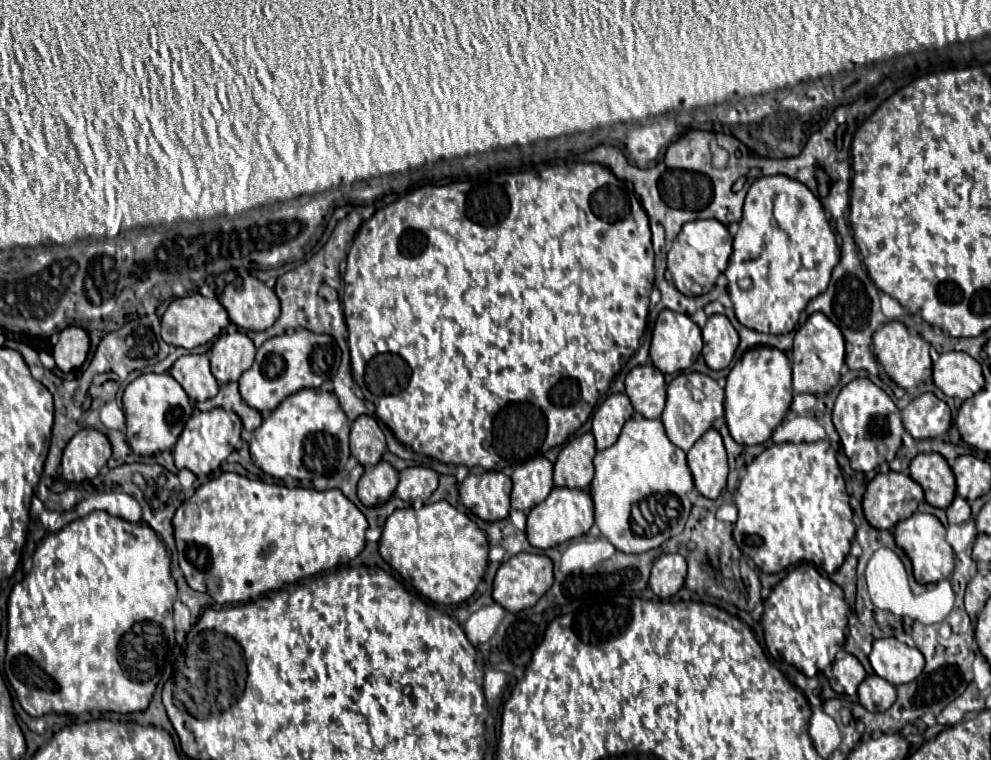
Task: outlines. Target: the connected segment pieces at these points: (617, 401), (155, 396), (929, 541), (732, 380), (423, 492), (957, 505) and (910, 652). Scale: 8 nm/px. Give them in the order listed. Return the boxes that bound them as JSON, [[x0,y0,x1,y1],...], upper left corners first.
[[592,393,634,451],[124,373,192,455],[894,511,954,585],[724,347,792,445],[394,465,438,501],[946,495,970,523],[870,637,924,685]]

